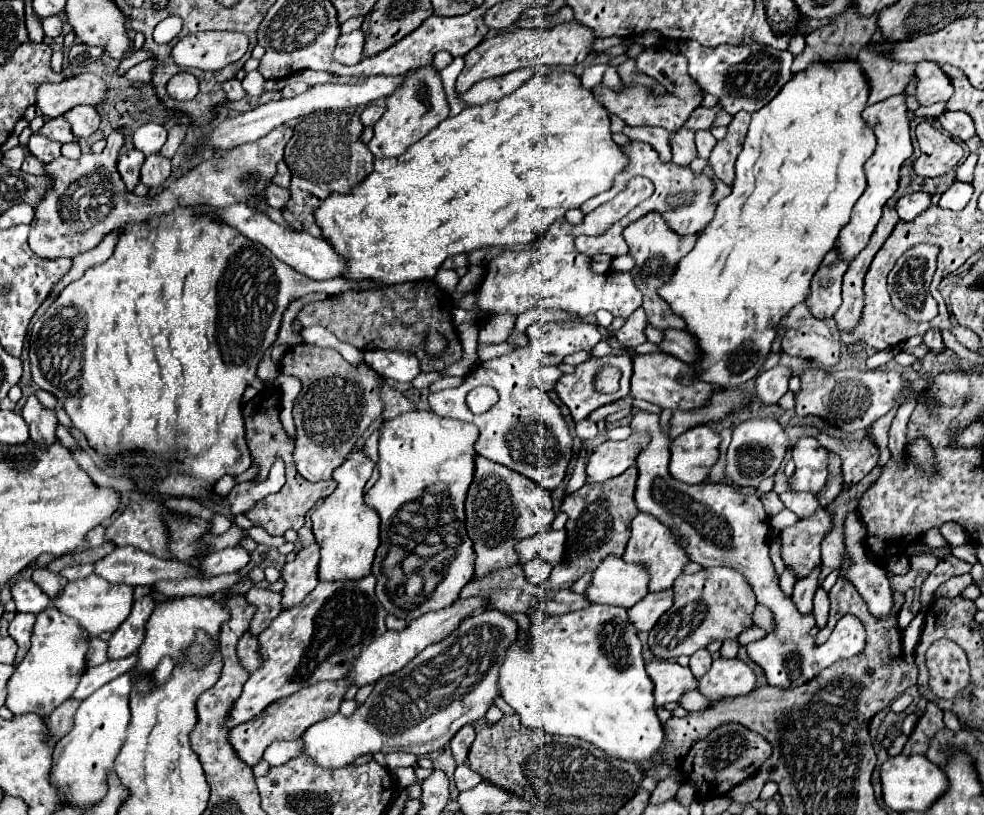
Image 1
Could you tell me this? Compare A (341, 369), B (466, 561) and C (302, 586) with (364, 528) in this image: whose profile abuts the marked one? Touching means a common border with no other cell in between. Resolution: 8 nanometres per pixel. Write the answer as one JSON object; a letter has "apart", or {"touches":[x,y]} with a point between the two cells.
{"A":{"touches":[342,462]},"B":{"touches":[379,530]},"C":{"touches":[318,561]}}

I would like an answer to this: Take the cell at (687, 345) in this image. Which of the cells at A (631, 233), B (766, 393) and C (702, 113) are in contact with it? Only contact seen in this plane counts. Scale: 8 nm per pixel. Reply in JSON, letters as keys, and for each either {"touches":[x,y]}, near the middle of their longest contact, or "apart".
{"A":{"touches":[674,327]},"B":"apart","C":"apart"}

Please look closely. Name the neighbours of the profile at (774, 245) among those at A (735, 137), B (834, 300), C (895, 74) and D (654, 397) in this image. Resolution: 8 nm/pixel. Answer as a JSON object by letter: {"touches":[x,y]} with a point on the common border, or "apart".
{"A":{"touches":[741,149]},"B":{"touches":[815,273]},"C":{"touches":[864,79]},"D":{"touches":[693,379]}}

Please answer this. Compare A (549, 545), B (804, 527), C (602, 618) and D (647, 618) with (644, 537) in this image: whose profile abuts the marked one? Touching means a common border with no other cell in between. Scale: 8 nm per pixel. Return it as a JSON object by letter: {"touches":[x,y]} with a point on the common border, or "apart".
{"A":"apart","B":"apart","C":"apart","D":{"touches":[660,592]}}

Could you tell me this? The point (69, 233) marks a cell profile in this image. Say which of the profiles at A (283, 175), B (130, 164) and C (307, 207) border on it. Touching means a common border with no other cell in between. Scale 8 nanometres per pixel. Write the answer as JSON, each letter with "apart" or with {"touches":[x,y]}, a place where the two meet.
{"A":{"touches":[275,170]},"B":{"touches":[120,176]},"C":{"touches":[286,144]}}

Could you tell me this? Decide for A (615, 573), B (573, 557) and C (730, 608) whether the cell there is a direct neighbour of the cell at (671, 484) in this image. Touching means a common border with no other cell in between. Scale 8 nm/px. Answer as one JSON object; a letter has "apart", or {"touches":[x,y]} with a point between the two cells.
{"A":"apart","B":{"touches":[634,489]},"C":{"touches":[738,573]}}

